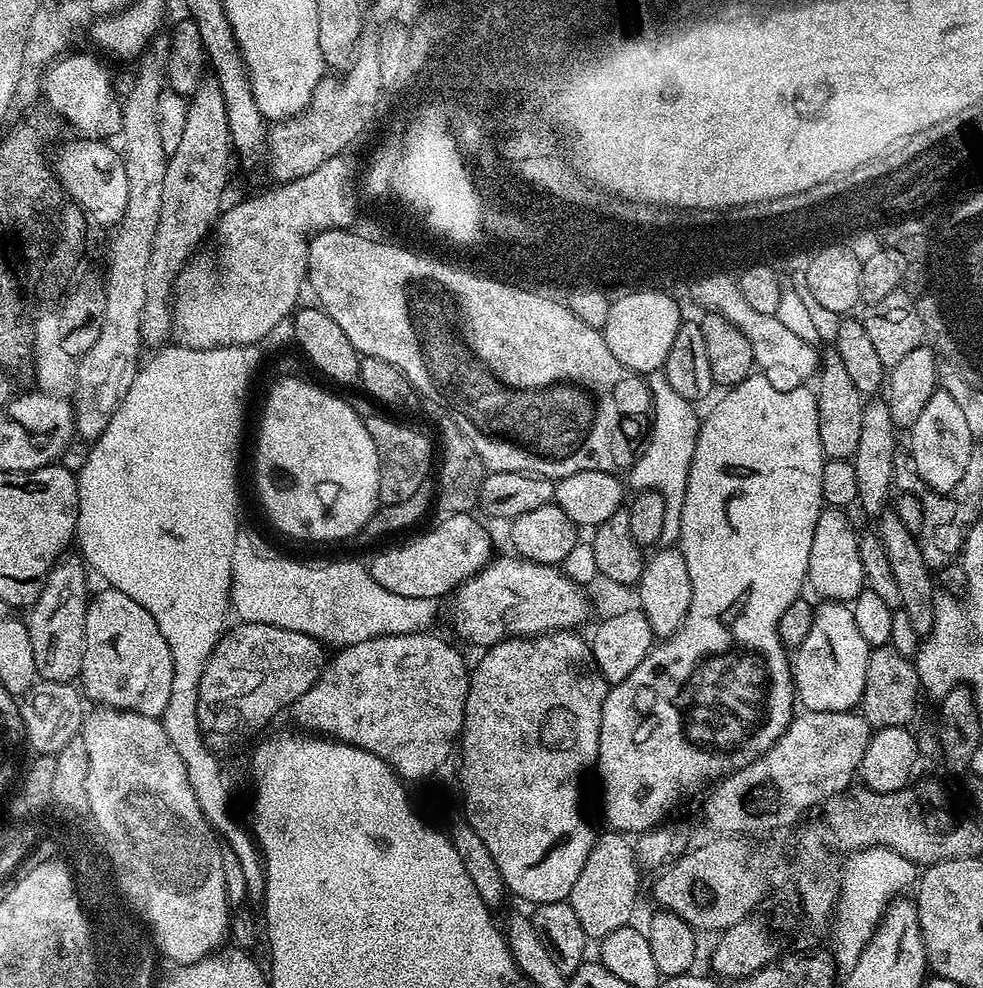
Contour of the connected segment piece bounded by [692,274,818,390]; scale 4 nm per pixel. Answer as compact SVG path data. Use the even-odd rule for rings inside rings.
M708 274L692 288L692 296L708 312L717 312L722 318L734 322L746 334L752 347L755 367L778 390L794 390L805 387L807 376L815 377L818 372L818 352L813 345L798 338L789 328L782 326L776 316L754 310L742 298L739 283L728 276Z

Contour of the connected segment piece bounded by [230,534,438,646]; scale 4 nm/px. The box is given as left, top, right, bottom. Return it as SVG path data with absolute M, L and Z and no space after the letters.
M247 534L236 537L232 559L232 595L230 608L240 615L246 624L269 624L282 630L294 630L313 636L325 646L347 646L366 642L379 636L401 636L415 632L427 633L436 620L436 600L430 598L406 598L402 594L390 594L386 586L374 582L371 571L360 564L340 560L337 564L303 564L300 560L283 560L280 556L263 556L256 552Z

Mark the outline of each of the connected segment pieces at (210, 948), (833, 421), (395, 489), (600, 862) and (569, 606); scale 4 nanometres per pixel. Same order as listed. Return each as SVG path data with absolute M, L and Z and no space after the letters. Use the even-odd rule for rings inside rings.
M103 706L97 707L95 710L89 711L84 717L84 726L82 735L86 742L86 750L90 754L90 774L86 774L84 789L82 791L83 799L86 800L86 808L96 808L96 817L92 820L100 820L100 828L104 828L104 832L108 832L108 836L112 836L112 844L116 844L116 864L120 864L120 880L124 880L124 888L128 888L128 892L132 892L132 896L140 896L140 908L144 908L144 914L139 918L145 925L148 925L152 931L152 940L160 947L160 952L164 956L169 956L176 966L183 966L185 964L198 963L200 960L205 960L206 957L213 955L225 943L226 937L230 932L230 905L228 902L228 891L226 890L226 878L224 877L224 867L222 866L222 858L220 857L222 848L218 843L217 837L214 835L213 829L208 827L208 823L204 820L204 815L200 813L200 808L196 804L194 798L194 790L190 786L190 782L186 778L186 766L182 762L182 758L178 758L178 750L174 750L174 746L170 746L170 738L166 738L166 730L163 723L157 717L143 716L137 712L119 712L116 708L106 708Z
M834 346L825 347L820 354L821 368L816 385L816 405L818 406L818 432L822 448L827 459L851 459L855 455L862 430L864 410L863 393L857 390L846 366L842 363L841 355Z
M375 414L364 417L366 430L370 430L370 438L374 438L374 446L378 450L380 477L378 478L378 494L380 504L393 504L410 498L418 486L429 483L428 471L433 471L432 444L416 428L408 424L399 424L388 416Z
M607 830L595 837L590 854L582 866L582 874L574 882L566 903L572 907L582 925L584 935L599 942L614 930L627 928L633 923L636 899L640 896L640 873L642 867L636 860L633 841L627 835Z
M512 554L499 558L464 581L451 597L452 628L462 639L491 646L499 640L579 629L579 624L588 616L588 604L590 606L581 585L550 564L531 564Z

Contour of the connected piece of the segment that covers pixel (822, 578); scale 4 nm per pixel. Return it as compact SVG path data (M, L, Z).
M825 507L818 518L818 526L814 526L814 542L810 542L810 558L808 559L807 583L818 595L824 596L828 602L851 602L858 598L858 594L864 591L864 575L862 574L862 558L858 554L860 536L852 529L852 520L849 513L843 508Z

